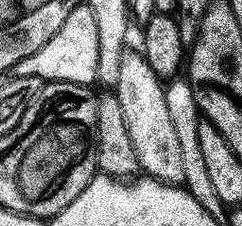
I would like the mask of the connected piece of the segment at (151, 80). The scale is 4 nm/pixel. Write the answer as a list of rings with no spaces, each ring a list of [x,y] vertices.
[[[129,51],[122,58],[122,70],[114,94],[122,106],[126,127],[130,130],[130,142],[134,142],[134,154],[138,154],[143,175],[164,184],[183,185],[186,166],[182,162],[182,142],[178,142],[178,134],[170,118],[166,86],[139,51]]]

